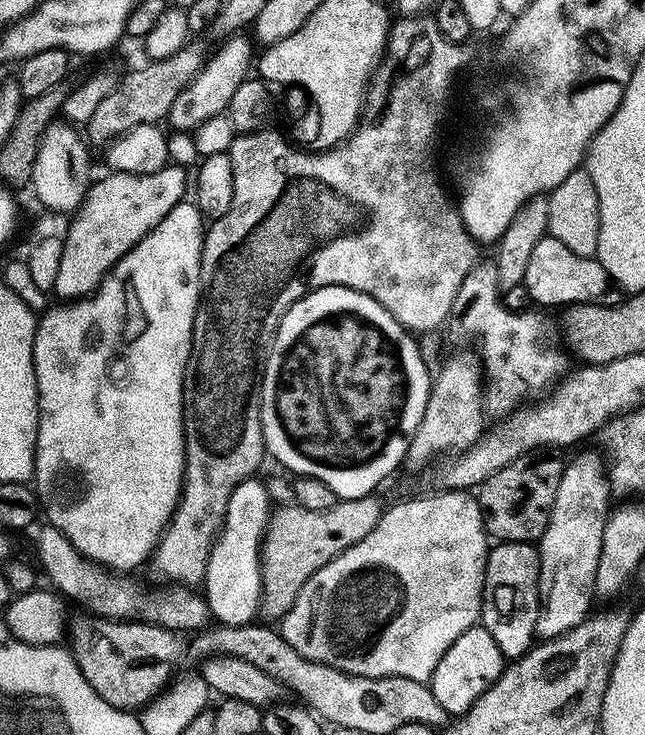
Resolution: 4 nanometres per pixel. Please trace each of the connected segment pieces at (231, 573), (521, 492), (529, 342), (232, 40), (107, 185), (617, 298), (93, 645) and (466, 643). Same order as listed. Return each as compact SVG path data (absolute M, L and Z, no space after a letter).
M260 478L244 480L230 494L224 527L220 529L216 543L206 566L202 581L202 595L208 602L209 613L216 616L221 625L251 624L260 611L260 544L268 529L268 488Z
M536 448L514 458L514 462L502 466L502 470L490 474L490 478L480 483L478 499L484 519L484 530L493 541L509 540L527 544L539 541L540 535L550 522L565 463L566 456L561 449Z
M478 262L470 270L470 274L466 274L466 278L462 278L462 286L458 286L458 294L454 298L446 321L448 340L450 343L456 344L452 346L472 346L468 344L476 343L475 351L478 353L484 377L484 410L489 417L504 415L507 417L509 414L515 413L521 406L543 397L549 389L559 384L569 371L569 353L562 347L561 337L554 336L553 330L550 329L551 322L544 320L543 315L545 316L545 313L540 310L512 312L505 306L498 286L495 263Z
M233 34L229 35L223 42L225 44L213 56L209 55L205 59L204 67L182 90L182 94L178 94L178 98L174 98L174 106L170 106L166 117L166 124L169 129L192 134L195 133L198 126L202 126L202 122L206 122L206 118L214 118L227 113L230 98L234 98L238 86L242 86L242 82L249 79L248 67L251 64L253 67L254 64L253 45L250 40L250 45L248 45L248 40L244 34Z
M173 163L154 174L109 171L107 175L101 180L99 177L89 187L84 201L69 219L73 220L68 224L68 233L63 233L62 258L52 288L57 301L71 302L91 296L108 271L140 239L150 234L174 206L181 204L185 199L184 191L190 188L189 173Z
M549 235L534 246L523 284L532 304L544 310L569 304L618 304L622 299L621 289L613 285L600 260L595 256L574 254L574 250L569 250L563 242L558 242L558 238Z
M84 614L73 628L71 625L70 640L71 636L70 651L76 659L82 678L86 678L90 686L94 686L98 698L110 702L110 706L121 708L124 712L140 710L136 708L143 709L151 703L168 688L170 681L180 672L179 668L188 660L188 644L184 641L186 636L183 631L161 628L157 624L141 622L139 619L104 619L101 616Z
M477 626L454 638L454 646L450 646L450 650L442 654L434 670L430 687L434 698L438 698L442 705L442 710L459 718L470 710L470 706L474 706L474 702L478 702L482 694L486 694L486 690L504 672L505 667L502 650L498 650L498 642L490 638L490 630Z

